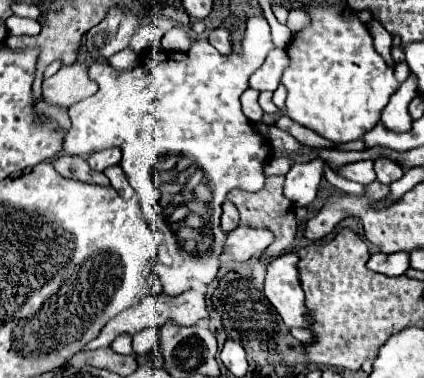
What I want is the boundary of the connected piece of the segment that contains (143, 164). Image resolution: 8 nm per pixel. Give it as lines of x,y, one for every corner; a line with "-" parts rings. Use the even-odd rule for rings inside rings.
253,16
247,20
247,30
239,54
233,52
229,56
221,56
207,42
207,38
199,38
187,52
149,52
145,54
145,60
133,70
119,72
107,62
93,62
89,68
89,78
97,82
99,90
69,110
71,128
63,140
63,150
67,154
87,156
111,146
121,148
121,168
131,188
140,190
141,214
151,228
155,252
159,250
155,273
159,275
163,291
169,296
182,294
192,288
189,278
199,282
211,282
215,278
219,268
218,257
225,241
225,234
220,227
225,194
233,188
245,188
247,192
259,192
263,188
263,164
267,158
271,158
271,146
267,140
253,132
251,122
241,110
239,98
249,86
249,76
275,48
277,46
271,40
267,20
263,16
-
175,152
183,152
197,166
203,166
204,175
212,189
210,205
213,205
213,242
205,254
189,254
183,250
162,214
163,208
158,203
160,193
146,193
159,191
153,180
153,170
159,162
159,156
-
156,239
162,240
161,244
156,243

